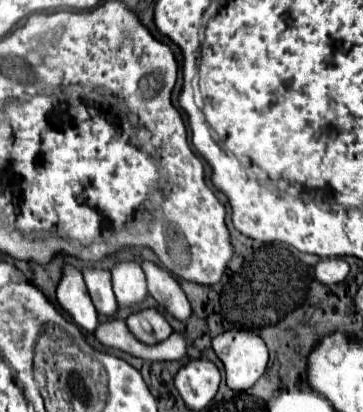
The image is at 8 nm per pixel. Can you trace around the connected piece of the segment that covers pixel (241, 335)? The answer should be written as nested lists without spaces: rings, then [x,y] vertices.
[[[231,328],[213,338],[213,350],[225,364],[225,378],[231,390],[251,388],[267,366],[267,346],[249,328]]]

